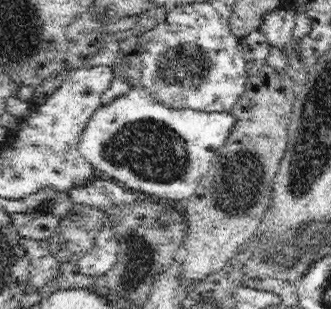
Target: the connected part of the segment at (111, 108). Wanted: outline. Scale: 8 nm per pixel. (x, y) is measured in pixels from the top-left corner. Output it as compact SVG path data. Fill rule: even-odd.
M134 87L108 105L100 105L87 122L77 142L77 149L96 170L102 172L103 178L115 180L125 188L145 193L151 198L160 196L168 200L182 200L196 192L199 182L217 159L217 150L230 136L234 124L236 117L231 113L202 112L190 108L172 109L150 95L146 88Z

